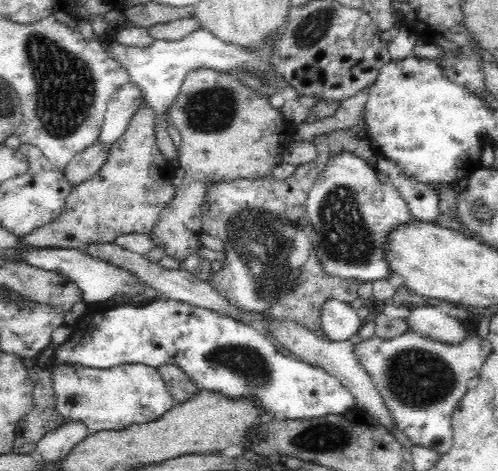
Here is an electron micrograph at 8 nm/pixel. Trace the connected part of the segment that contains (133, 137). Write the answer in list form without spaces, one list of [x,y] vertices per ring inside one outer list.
[[[140,92],[140,95],[142,95],[142,98],[140,98],[142,99],[142,102],[140,102],[140,104],[134,108],[134,114],[130,114],[130,120],[128,120],[128,124],[125,126],[126,130],[124,130],[124,134],[120,136],[116,143],[112,144],[112,146],[109,147],[109,150],[107,152],[107,159],[106,162],[104,162],[102,168],[94,176],[89,177],[87,181],[81,182],[79,185],[76,185],[72,189],[71,194],[65,201],[62,213],[58,215],[53,222],[47,223],[45,226],[42,226],[36,231],[22,237],[21,244],[20,246],[17,246],[16,249],[4,250],[2,254],[5,259],[10,261],[20,261],[20,256],[22,256],[22,252],[24,250],[34,250],[35,248],[62,248],[64,246],[67,246],[71,249],[80,249],[87,247],[88,244],[92,243],[114,243],[114,240],[121,235],[131,233],[144,235],[151,234],[151,231],[155,227],[156,222],[159,220],[160,214],[164,211],[164,208],[168,205],[168,202],[174,199],[176,186],[174,186],[172,180],[174,180],[175,177],[175,168],[172,165],[172,161],[169,158],[166,158],[162,154],[162,151],[158,149],[158,145],[156,145],[156,132],[154,131],[154,118],[156,112],[153,108],[151,108],[151,106],[149,106],[149,102],[146,102],[145,94]]]

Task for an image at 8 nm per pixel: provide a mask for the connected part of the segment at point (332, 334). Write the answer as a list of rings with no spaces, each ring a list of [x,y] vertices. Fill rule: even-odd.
[[[328,298],[321,310],[320,328],[330,341],[344,341],[355,338],[364,321],[358,317],[356,309],[348,302]]]

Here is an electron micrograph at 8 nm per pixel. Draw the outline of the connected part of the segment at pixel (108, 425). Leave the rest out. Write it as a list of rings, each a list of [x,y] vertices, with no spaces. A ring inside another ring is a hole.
[[[118,364],[118,366],[97,369],[86,368],[84,365],[51,365],[53,389],[55,392],[56,412],[67,421],[80,421],[87,426],[89,434],[105,430],[122,430],[132,425],[152,422],[166,414],[176,405],[175,400],[168,392],[165,380],[157,368],[145,364]]]

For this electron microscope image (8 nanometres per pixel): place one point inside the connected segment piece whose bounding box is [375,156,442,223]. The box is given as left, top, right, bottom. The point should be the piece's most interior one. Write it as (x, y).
(423, 202)

